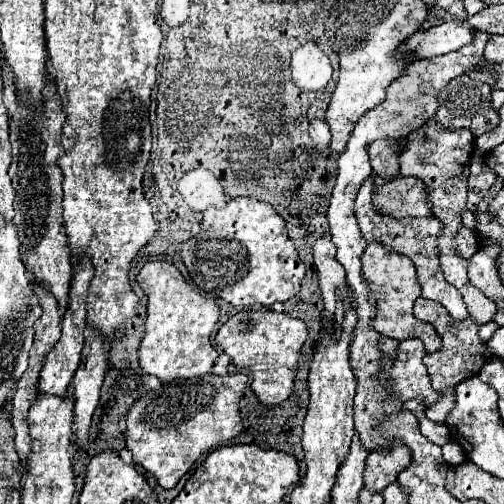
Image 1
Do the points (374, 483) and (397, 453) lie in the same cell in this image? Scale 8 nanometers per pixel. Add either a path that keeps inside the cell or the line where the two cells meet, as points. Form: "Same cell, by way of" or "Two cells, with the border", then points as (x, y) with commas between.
Same cell, by way of (389, 478)

